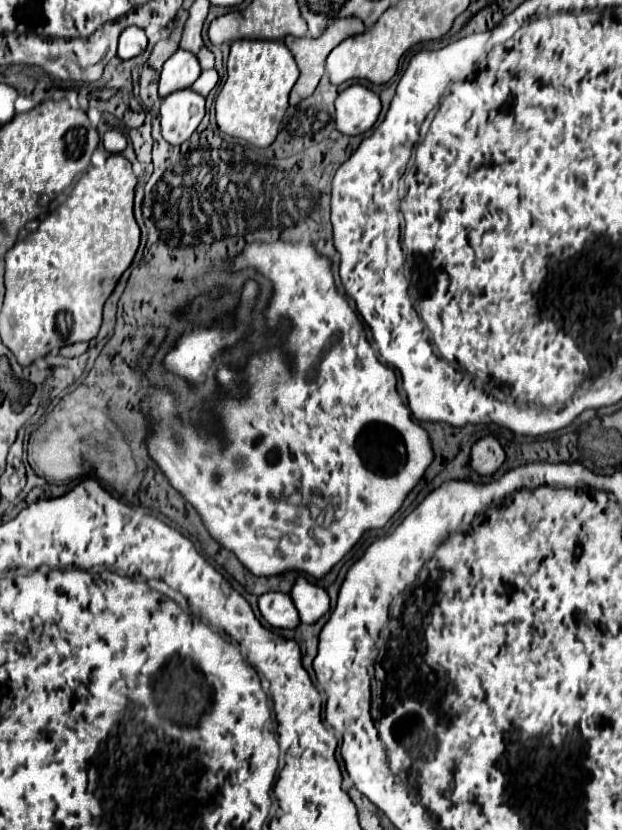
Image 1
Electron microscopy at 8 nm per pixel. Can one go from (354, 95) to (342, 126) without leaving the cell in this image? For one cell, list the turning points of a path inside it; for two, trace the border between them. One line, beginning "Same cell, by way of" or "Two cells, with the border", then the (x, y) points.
Same cell, by way of (356, 113)

